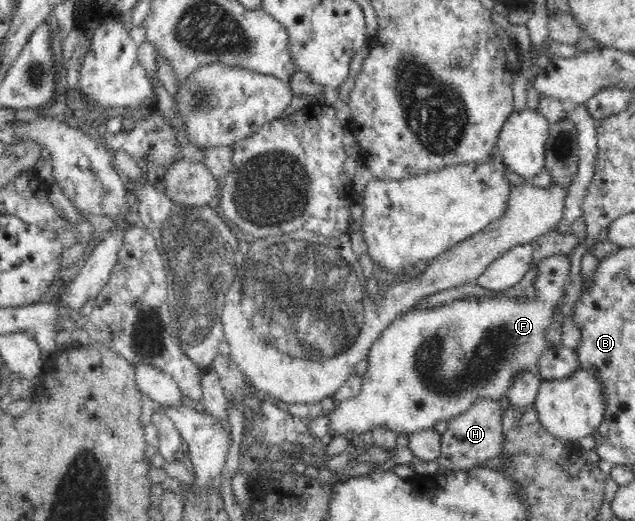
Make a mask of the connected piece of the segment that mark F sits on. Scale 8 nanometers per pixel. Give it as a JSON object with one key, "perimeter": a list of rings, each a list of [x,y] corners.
{"perimeter":[[[554,255],[538,263],[534,279],[536,297],[528,301],[505,297],[468,297],[438,308],[406,312],[406,315],[396,319],[371,345],[360,394],[340,403],[329,413],[332,437],[345,437],[351,432],[364,433],[379,425],[387,425],[396,435],[422,432],[432,429],[442,419],[449,421],[466,413],[479,400],[500,400],[508,394],[512,381],[520,371],[529,371],[540,377],[538,361],[551,347],[546,340],[547,330],[553,325],[554,313],[558,312],[556,307],[560,308],[566,287],[571,283],[568,258],[567,255]]]}

